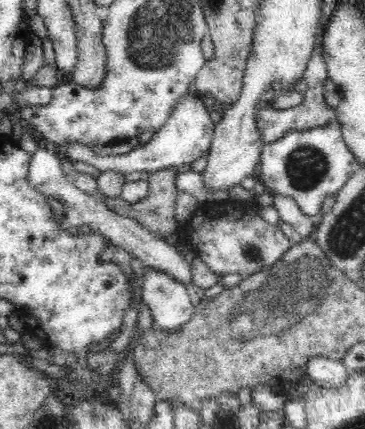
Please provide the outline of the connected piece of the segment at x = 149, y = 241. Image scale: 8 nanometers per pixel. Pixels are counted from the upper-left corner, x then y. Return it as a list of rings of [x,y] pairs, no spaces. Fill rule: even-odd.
[[[44,147],[38,149],[32,154],[28,179],[36,189],[46,198],[58,200],[66,208],[66,219],[71,228],[78,228],[84,224],[96,229],[106,239],[110,239],[116,246],[126,250],[134,258],[141,260],[146,267],[158,269],[168,273],[170,277],[176,279],[182,284],[191,282],[191,262],[188,262],[174,245],[166,243],[160,238],[153,236],[152,232],[144,229],[136,220],[120,216],[117,212],[110,210],[93,195],[86,194],[83,190],[76,188],[68,179],[64,177],[62,162],[58,159],[56,153]]]

